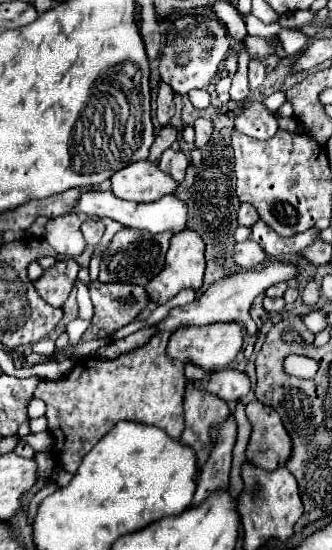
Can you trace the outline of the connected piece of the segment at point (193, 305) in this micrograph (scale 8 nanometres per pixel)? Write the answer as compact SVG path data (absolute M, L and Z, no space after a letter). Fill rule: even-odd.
M269 262L261 270L231 274L231 276L215 282L213 286L209 286L207 292L197 296L193 302L171 308L167 318L163 318L159 324L155 324L155 336L163 334L163 332L175 332L177 328L185 328L185 326L207 326L207 324L215 324L215 322L244 322L247 333L253 335L258 331L255 322L249 315L249 306L253 304L253 298L277 282L287 282L289 278L295 276L295 272L297 272L297 268L291 264Z

